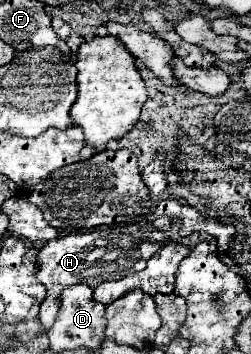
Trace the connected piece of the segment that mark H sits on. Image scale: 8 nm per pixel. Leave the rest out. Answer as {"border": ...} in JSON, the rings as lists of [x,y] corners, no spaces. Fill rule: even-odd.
{"border":[[[165,199],[155,207],[151,215],[143,217],[141,221],[127,223],[127,225],[113,225],[113,227],[105,227],[99,231],[87,231],[87,233],[77,233],[77,235],[59,237],[55,241],[47,241],[37,253],[37,279],[47,289],[45,301],[41,303],[41,311],[39,311],[39,321],[43,329],[47,331],[57,316],[57,309],[53,309],[53,293],[59,293],[73,283],[85,283],[95,289],[97,285],[105,281],[119,281],[135,271],[145,269],[145,263],[149,261],[149,257],[157,253],[161,247],[179,243],[183,237],[191,235],[193,231],[215,235],[219,241],[221,253],[229,249],[229,241],[235,235],[235,229],[231,225],[221,225],[215,219],[203,217],[189,205],[179,205],[173,199]],[[103,243],[119,243],[119,255],[115,253],[115,249]]]}

